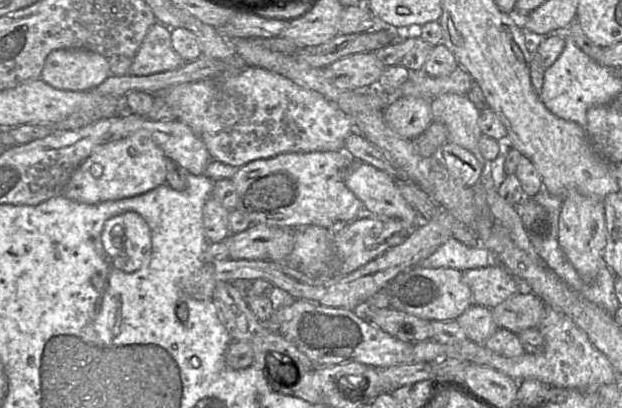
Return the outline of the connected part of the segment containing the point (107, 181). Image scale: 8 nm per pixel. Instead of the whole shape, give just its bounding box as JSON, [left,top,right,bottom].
[62,131,169,204]

